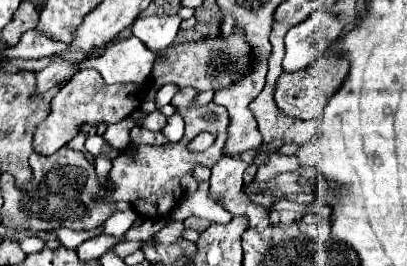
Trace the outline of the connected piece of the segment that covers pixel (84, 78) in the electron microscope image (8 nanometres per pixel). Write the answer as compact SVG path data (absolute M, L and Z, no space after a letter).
M93 68L75 72L69 84L65 84L63 90L53 98L49 118L41 126L37 126L35 136L33 136L35 152L39 154L57 152L77 134L75 128L81 122L91 124L91 126L95 126L97 122L105 122L105 124L121 122L123 118L127 118L131 112L139 108L143 96L145 96L145 90L141 90L141 86L137 84L111 84L111 86L105 84L101 80L101 74Z

